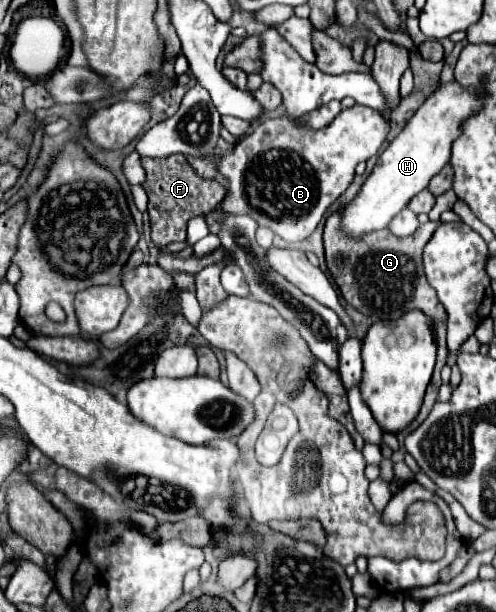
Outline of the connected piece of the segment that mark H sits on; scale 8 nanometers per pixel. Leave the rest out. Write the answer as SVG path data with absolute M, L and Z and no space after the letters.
M456 82L440 84L440 88L436 88L436 92L430 94L408 120L404 130L378 156L372 174L366 178L356 198L342 210L340 230L350 240L360 242L366 234L388 228L390 220L448 164L452 142L460 134L460 124L476 112L476 108L480 108L480 92L460 88Z

